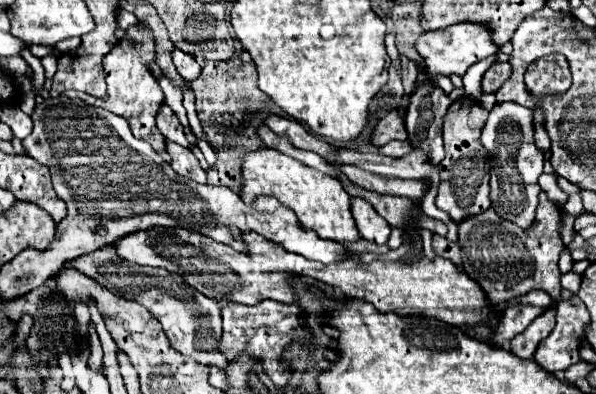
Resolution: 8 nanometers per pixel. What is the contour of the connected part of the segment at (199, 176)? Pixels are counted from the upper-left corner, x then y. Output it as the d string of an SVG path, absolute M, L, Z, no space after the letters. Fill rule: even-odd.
M166 142L166 150L168 150L168 154L172 156L172 164L170 164L170 166L172 166L180 176L190 178L190 180L194 180L194 182L206 184L206 172L200 168L196 156L194 156L190 150L178 146L176 142Z

